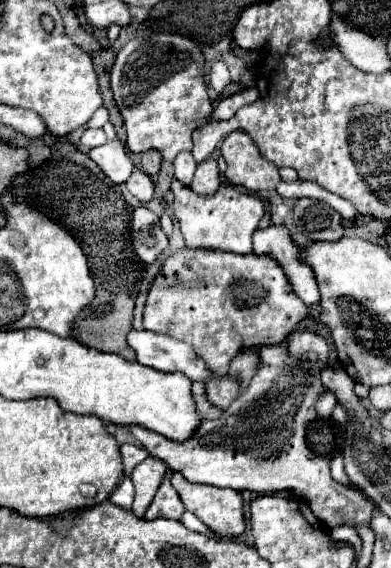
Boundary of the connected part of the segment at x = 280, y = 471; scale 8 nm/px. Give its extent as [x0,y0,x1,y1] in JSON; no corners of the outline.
[130,352,374,530]

